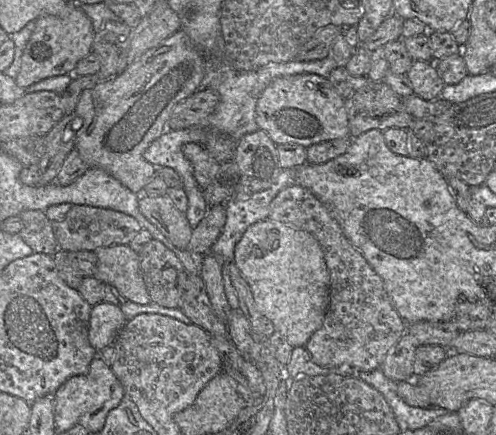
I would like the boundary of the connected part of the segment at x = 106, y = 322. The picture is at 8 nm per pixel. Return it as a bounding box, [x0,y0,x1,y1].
[88,301,126,352]

